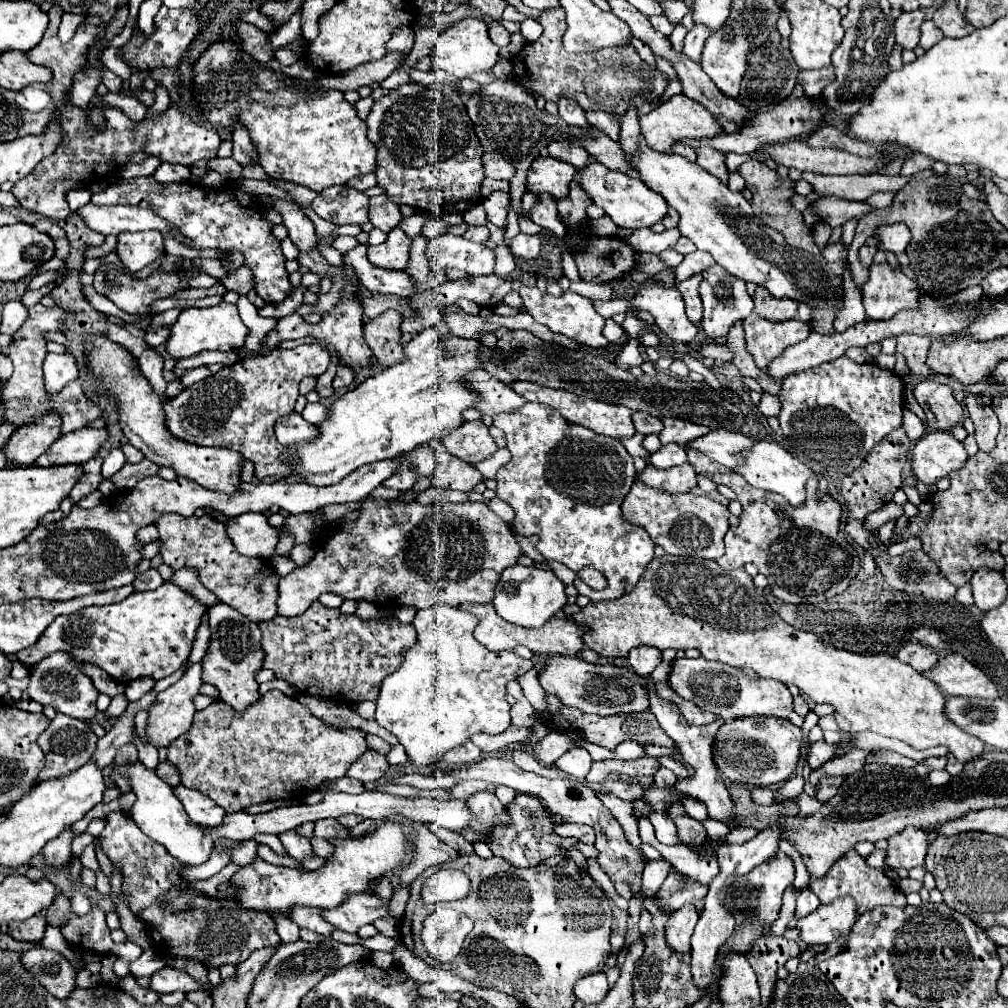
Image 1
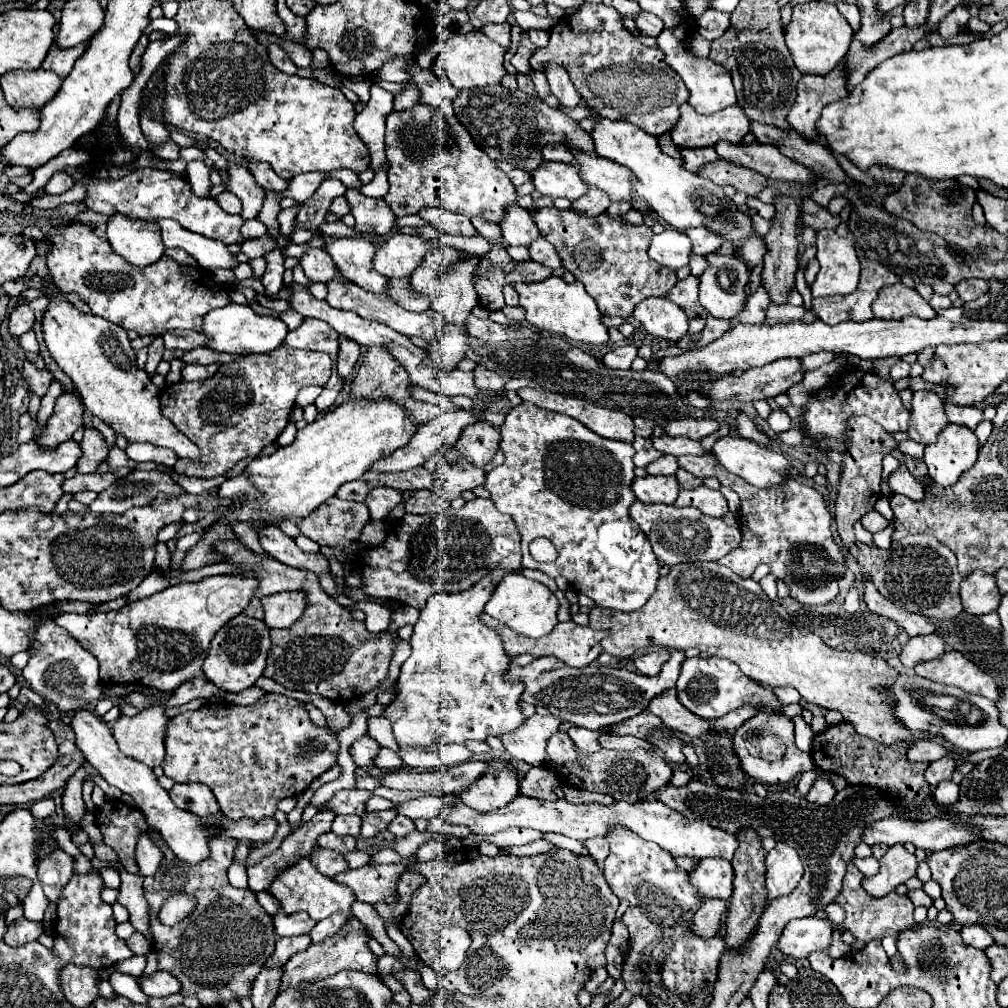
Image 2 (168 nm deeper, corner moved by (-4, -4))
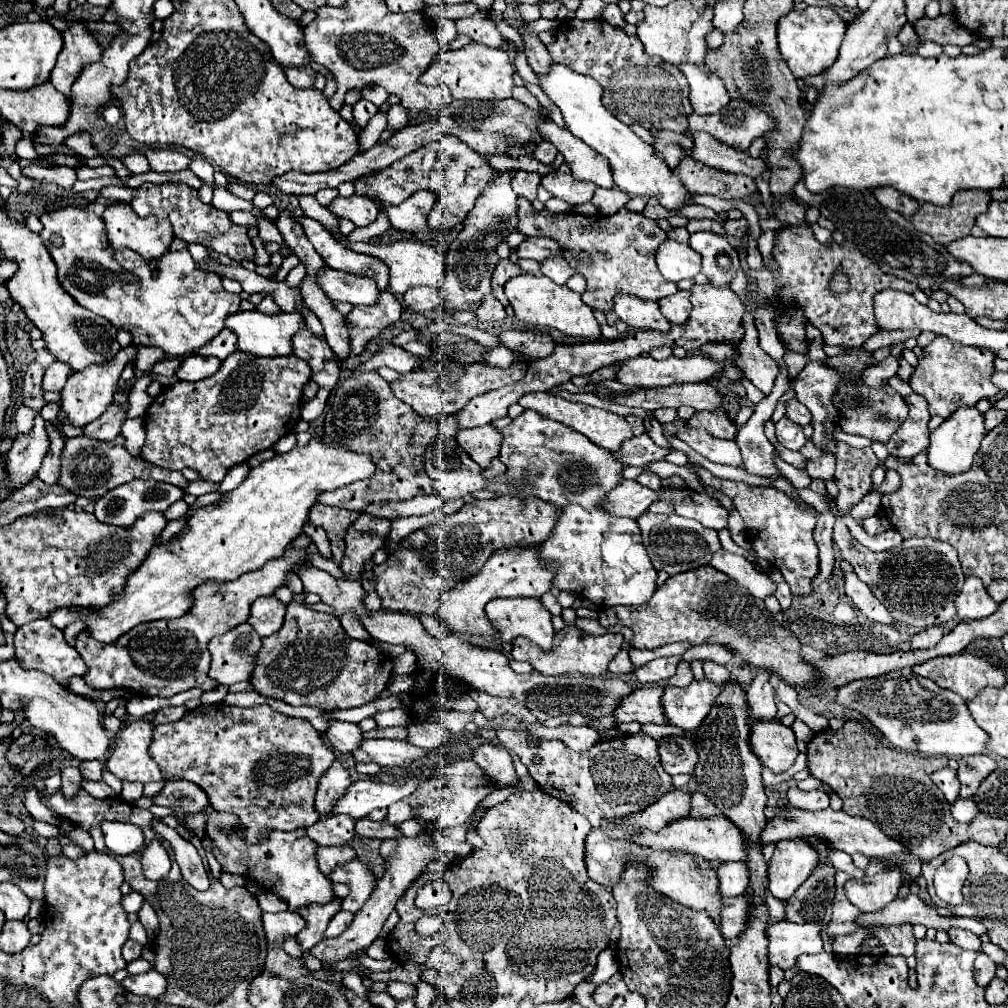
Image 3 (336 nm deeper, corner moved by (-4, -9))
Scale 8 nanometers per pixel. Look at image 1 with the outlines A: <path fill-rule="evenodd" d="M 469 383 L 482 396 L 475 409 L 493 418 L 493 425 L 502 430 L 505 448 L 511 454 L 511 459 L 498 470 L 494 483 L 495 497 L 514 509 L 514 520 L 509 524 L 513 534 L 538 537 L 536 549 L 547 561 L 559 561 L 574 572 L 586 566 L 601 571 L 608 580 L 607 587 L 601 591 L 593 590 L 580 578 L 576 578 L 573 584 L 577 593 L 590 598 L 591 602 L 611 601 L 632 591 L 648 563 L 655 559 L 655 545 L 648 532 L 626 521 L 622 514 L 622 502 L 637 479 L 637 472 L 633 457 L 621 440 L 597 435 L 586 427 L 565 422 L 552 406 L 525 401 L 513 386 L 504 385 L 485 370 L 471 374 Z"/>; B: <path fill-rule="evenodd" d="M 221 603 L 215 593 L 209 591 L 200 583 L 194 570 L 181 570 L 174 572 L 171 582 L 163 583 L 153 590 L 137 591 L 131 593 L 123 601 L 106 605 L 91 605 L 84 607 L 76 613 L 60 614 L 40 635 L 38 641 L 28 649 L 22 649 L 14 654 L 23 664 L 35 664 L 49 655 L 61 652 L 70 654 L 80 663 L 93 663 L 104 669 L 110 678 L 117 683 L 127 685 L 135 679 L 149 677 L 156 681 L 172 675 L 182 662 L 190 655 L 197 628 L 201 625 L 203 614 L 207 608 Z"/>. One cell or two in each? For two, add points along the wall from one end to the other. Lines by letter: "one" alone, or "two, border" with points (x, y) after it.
A: two, border (526, 401), (518, 410), (510, 413), (499, 413), (492, 417)
B: two, border (171, 582), (177, 584), (207, 607)

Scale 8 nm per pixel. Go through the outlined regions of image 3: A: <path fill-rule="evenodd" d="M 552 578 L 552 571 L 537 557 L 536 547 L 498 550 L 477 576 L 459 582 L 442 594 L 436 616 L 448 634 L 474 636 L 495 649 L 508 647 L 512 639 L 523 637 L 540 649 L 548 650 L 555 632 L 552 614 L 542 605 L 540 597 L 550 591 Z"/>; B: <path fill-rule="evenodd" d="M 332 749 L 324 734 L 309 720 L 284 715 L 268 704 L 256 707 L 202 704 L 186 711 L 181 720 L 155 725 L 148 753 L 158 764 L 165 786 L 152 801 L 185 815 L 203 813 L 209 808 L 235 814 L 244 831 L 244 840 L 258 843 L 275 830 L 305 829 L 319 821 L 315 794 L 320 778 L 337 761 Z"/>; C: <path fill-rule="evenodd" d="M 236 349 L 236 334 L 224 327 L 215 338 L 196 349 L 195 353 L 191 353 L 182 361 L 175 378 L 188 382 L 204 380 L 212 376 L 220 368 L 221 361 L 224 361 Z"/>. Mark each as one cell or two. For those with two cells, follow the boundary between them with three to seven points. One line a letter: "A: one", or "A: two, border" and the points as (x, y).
A: two, border (539, 598), (495, 597), (484, 607), (484, 615), (498, 630), (498, 636), (504, 646)
B: two, border (165, 781), (167, 779), (188, 779), (195, 783), (207, 796), (210, 807)
C: two, border (195, 353), (212, 355), (221, 360)

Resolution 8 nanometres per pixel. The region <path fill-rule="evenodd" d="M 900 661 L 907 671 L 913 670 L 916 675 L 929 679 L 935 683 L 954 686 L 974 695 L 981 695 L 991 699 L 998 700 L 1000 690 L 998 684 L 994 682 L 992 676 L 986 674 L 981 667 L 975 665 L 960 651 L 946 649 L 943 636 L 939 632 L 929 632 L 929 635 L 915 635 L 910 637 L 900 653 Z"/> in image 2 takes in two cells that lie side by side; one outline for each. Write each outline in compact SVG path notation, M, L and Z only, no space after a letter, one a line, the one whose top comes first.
M929 632L929 635L915 635L910 637L900 653L900 661L907 671L921 661L931 661L940 657L946 650L945 641L939 632Z
M946 649L940 657L916 664L913 672L932 682L954 686L966 693L981 695L995 702L1001 694L992 676L960 651Z

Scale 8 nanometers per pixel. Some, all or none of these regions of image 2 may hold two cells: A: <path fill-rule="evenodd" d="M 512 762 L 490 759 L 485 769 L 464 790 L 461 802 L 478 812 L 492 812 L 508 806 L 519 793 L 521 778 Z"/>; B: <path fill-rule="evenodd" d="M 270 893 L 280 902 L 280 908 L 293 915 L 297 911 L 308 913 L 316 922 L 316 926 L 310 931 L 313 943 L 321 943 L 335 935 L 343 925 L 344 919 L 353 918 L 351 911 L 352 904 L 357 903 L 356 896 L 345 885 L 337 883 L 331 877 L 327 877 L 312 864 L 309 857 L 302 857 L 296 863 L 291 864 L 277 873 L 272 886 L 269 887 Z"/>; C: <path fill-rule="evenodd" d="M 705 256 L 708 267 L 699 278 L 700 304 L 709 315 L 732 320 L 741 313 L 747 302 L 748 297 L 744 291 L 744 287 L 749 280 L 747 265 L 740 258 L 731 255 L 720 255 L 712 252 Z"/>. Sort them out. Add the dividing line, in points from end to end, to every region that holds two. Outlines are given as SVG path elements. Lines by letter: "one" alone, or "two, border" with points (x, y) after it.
A: one
B: two, border (345, 918), (338, 911), (335, 911), (317, 921)
C: one

